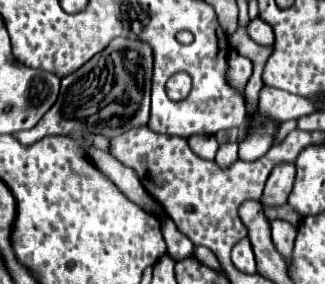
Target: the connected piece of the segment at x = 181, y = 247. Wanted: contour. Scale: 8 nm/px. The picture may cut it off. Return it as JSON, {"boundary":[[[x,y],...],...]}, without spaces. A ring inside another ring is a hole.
{"boundary":[[[166,217],[162,221],[162,231],[164,231],[164,239],[168,243],[170,257],[174,257],[176,261],[180,261],[180,259],[184,259],[184,257],[188,257],[188,255],[194,253],[194,245],[176,229],[176,225],[174,225],[172,219]]]}

